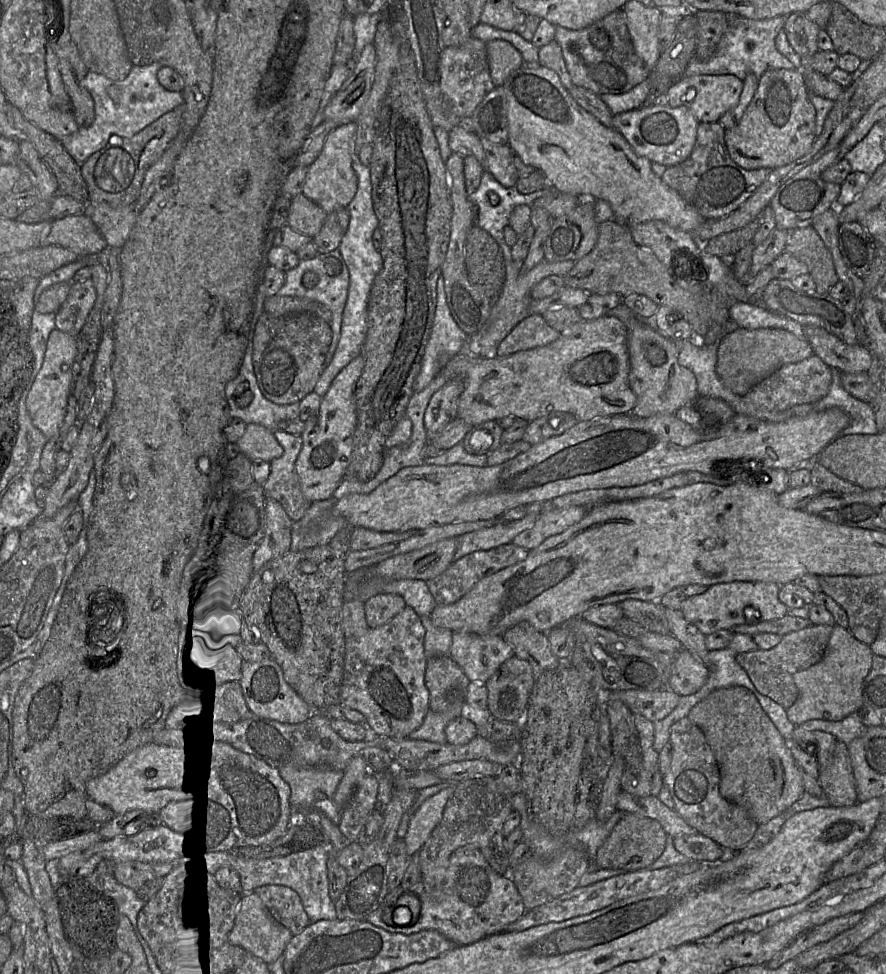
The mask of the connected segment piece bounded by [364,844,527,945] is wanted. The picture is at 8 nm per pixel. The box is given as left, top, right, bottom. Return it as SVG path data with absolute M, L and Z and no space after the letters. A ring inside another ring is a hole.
M468 844L459 847L451 854L444 881L440 886L424 886L421 881L411 887L399 885L389 891L378 909L370 913L364 920L388 932L404 935L415 934L422 930L436 930L457 945L467 945L486 936L504 931L511 923L521 918L526 911L523 898L511 876L498 874L489 865L480 849L473 844ZM405 892L411 892L419 897L421 901L419 918L410 927L391 926L383 919L385 910L391 908L399 896Z

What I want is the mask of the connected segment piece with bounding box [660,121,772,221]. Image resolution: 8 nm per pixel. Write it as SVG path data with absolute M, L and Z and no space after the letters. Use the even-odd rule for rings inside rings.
M699 122L696 142L690 156L682 163L669 166L664 171L661 180L692 205L705 221L723 218L742 205L764 182L772 169L760 168L745 170L738 166L730 157L725 144L725 128L720 122Z

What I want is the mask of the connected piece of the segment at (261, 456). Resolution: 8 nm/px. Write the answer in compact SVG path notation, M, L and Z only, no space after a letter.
M248 424L244 434L236 442L240 453L251 462L268 462L279 458L283 449L274 437L273 431L258 424Z

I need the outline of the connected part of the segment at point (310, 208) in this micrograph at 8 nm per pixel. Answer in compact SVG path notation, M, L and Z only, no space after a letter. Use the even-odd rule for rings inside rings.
M300 193L292 199L287 225L314 238L321 230L327 214L321 206Z

